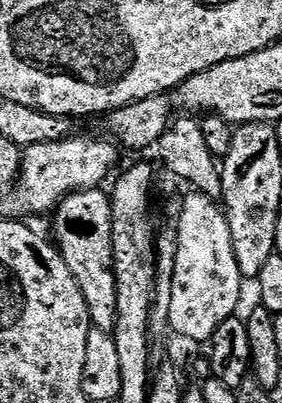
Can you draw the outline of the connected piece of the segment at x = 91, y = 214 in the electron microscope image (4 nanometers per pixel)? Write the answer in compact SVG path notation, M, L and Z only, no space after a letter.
M102 187L90 188L66 196L53 213L55 219L54 243L65 258L65 266L77 278L81 294L89 306L89 318L94 327L114 333L117 322L117 282L113 256L113 210L111 197Z

